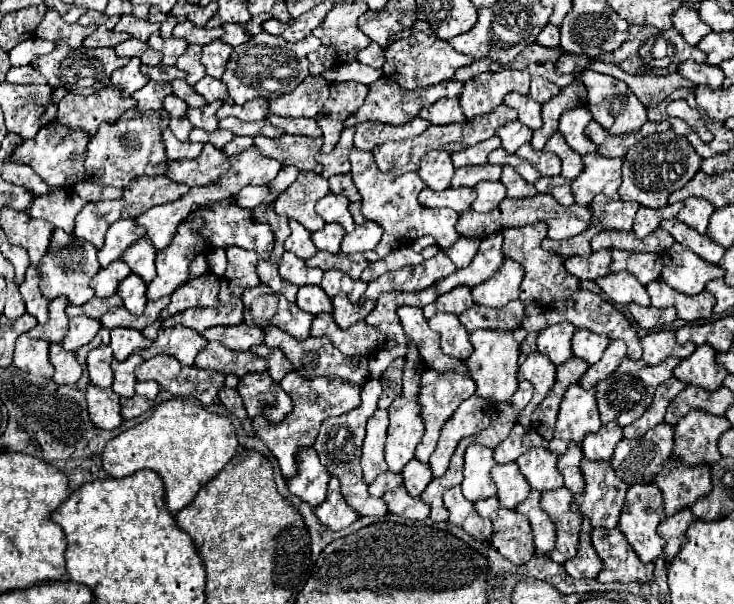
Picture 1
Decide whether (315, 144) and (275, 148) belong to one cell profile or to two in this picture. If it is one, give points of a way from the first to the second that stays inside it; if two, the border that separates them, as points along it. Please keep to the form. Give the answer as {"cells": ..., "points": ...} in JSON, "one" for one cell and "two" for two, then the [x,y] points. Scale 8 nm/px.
{"cells":"one","points":[[294,153]]}

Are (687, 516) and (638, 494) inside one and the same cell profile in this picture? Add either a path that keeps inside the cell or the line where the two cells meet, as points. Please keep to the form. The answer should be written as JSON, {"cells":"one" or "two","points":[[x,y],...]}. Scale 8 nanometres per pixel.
{"cells":"two","points":[[666,517],[664,518],[664,521],[659,525],[659,528],[657,529],[659,537],[662,537],[666,544]]}

